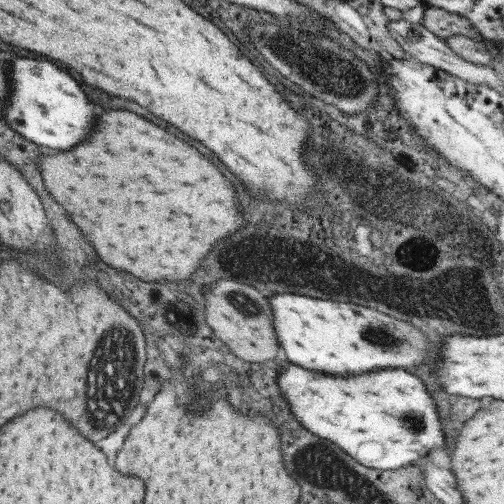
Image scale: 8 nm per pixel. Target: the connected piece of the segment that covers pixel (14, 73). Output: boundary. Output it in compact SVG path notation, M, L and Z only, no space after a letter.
M12 58L8 62L6 76L10 82L8 105L2 118L6 130L20 134L34 144L56 150L70 150L88 138L88 130L96 124L96 114L92 102L70 74L50 62Z

